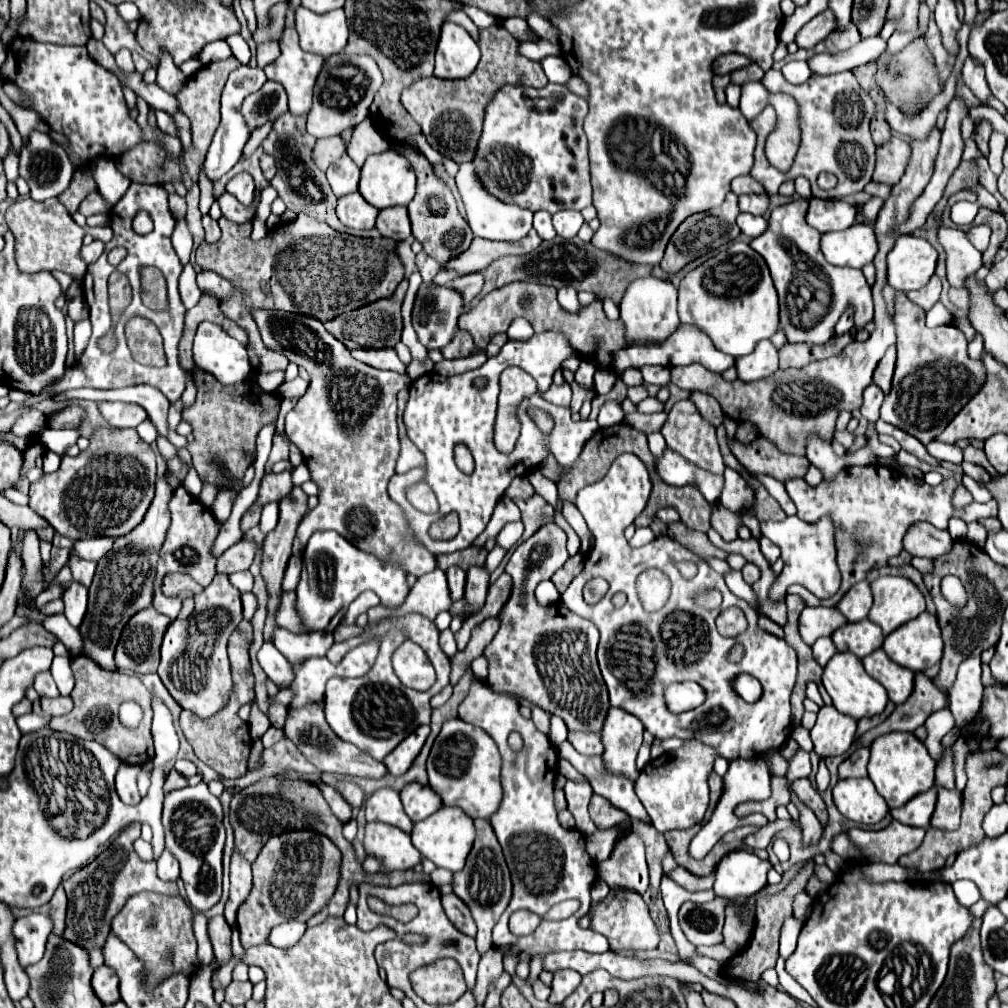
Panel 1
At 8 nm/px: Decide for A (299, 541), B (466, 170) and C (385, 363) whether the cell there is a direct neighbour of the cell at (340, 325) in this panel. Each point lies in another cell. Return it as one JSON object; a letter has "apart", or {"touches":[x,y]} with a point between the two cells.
{"A":{"touches":[335,337]},"B":"apart","C":{"touches":[372,348]}}

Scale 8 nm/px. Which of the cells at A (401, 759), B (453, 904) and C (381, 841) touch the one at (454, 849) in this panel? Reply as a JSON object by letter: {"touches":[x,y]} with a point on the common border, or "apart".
{"A":"apart","B":"apart","C":{"touches":[414,846]}}

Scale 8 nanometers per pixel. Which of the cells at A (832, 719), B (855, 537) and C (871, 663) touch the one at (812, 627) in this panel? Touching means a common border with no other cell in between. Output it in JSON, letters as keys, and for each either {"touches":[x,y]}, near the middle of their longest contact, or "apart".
{"A":"apart","B":{"touches":[821,605]},"C":"apart"}

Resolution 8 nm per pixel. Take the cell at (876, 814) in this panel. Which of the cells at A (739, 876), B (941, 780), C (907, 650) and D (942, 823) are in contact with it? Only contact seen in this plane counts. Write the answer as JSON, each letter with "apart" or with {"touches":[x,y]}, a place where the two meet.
{"A":"apart","B":"apart","C":"apart","D":"apart"}

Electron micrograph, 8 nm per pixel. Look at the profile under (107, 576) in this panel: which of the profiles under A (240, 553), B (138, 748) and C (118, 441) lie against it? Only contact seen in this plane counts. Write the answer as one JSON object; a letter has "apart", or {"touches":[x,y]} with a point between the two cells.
{"A":"apart","B":{"touches":[97,663]},"C":{"touches":[144,514]}}

